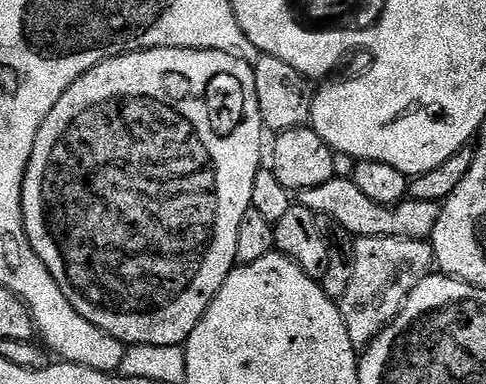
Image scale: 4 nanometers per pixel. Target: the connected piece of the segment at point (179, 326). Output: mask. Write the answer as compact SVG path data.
M188 48L133 50L130 54L121 54L115 58L104 60L88 72L84 72L84 76L77 78L66 89L64 96L60 96L60 100L56 100L56 108L52 108L52 112L48 112L48 120L44 120L44 124L36 136L36 144L32 148L32 160L28 164L24 176L24 228L28 232L28 240L32 244L36 256L40 256L40 260L44 260L44 268L48 268L48 272L52 272L52 280L56 280L56 284L60 284L64 296L68 296L68 304L72 304L72 308L76 308L76 312L80 312L80 316L84 316L84 320L96 324L96 328L100 328L108 336L126 343L127 346L139 346L140 344L182 346L186 338L196 328L196 324L200 324L204 312L212 304L216 292L220 292L224 280L228 280L228 276L234 271L236 265L236 228L240 228L240 220L244 220L244 212L248 212L252 208L250 204L252 184L256 184L256 176L264 166L264 162L262 162L262 134L264 135L264 127L260 116L260 104L256 100L254 67L251 63L245 62L243 58L237 58L228 52L189 50Z

